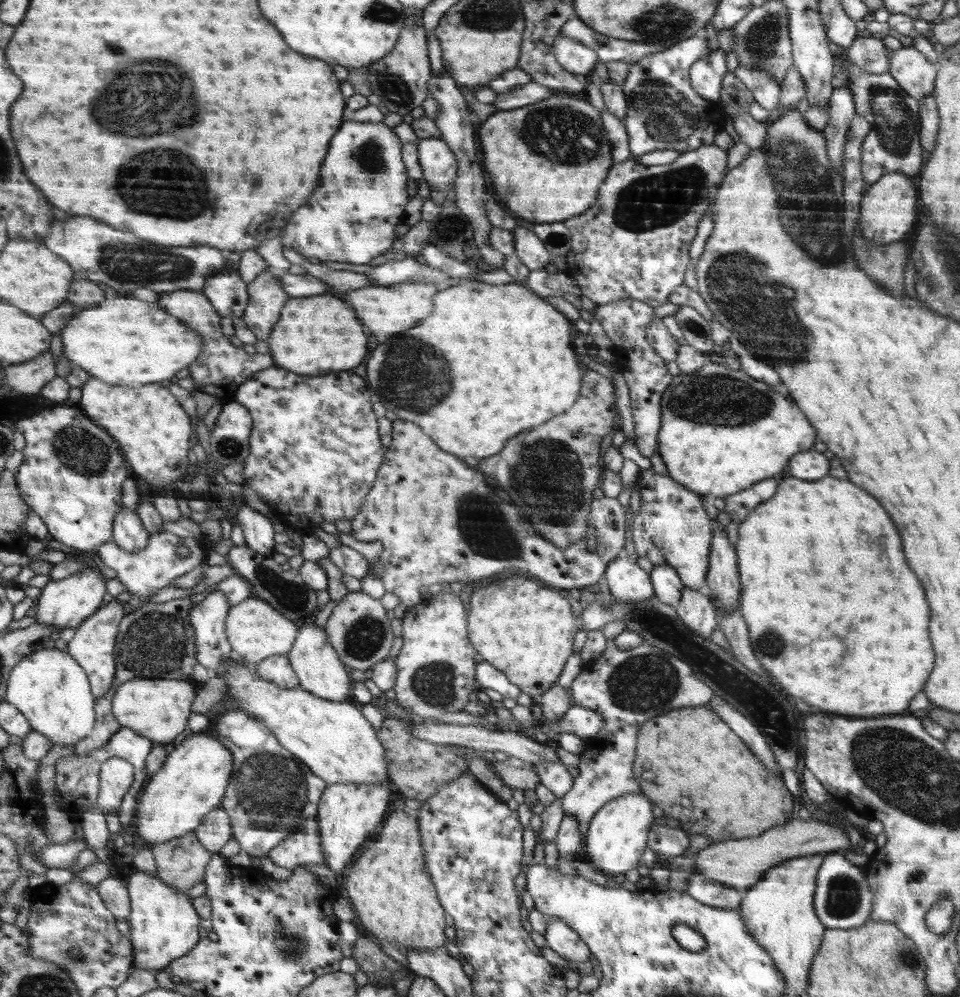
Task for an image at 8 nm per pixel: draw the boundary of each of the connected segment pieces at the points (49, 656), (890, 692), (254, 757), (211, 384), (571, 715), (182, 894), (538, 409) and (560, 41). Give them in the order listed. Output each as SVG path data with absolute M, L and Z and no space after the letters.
M54 647L40 650L26 657L12 672L9 692L5 701L16 704L31 720L36 732L50 735L55 745L77 745L84 738L89 737L97 726L97 702L93 694L93 687L88 671L78 662L70 651L64 652Z
M826 476L816 482L806 482L800 478L786 478L778 484L774 498L756 506L748 518L739 524L737 561L742 558L742 602L740 610L748 624L748 636L754 650L754 656L760 660L764 670L792 696L802 698L806 704L818 706L822 710L848 714L848 716L880 716L880 714L896 714L908 708L910 700L922 690L928 680L928 674L934 668L934 652L928 638L928 604L924 598L924 590L916 578L916 574L908 568L900 536L886 514L886 510L864 490L846 480L836 480Z
M232 710L227 714L224 714L221 718L213 720L211 722L209 730L212 734L216 735L221 742L224 742L226 746L234 752L235 755L235 764L237 764L236 770L234 770L234 777L230 786L228 786L228 794L226 794L225 801L222 802L221 806L226 807L226 811L232 816L233 826L234 826L234 839L236 839L240 846L241 850L245 850L250 857L264 857L268 855L276 865L279 867L284 867L292 870L296 865L307 865L307 864L318 864L318 866L326 866L326 857L322 853L322 847L320 847L320 832L319 832L319 823L317 820L317 810L322 798L324 789L327 787L327 782L318 778L308 766L305 766L298 758L295 758L288 750L285 750L281 743L274 736L273 732L269 730L268 727L263 726L260 722L256 720L251 720L250 716L242 713L241 711Z
M178 290L173 293L159 294L160 306L170 314L184 319L192 329L196 329L205 340L205 351L193 365L189 366L190 378L195 382L196 388L202 392L214 395L220 402L228 403L237 400L238 389L249 380L254 373L274 366L274 358L270 354L250 354L232 344L222 330L222 315L217 306L209 300L205 292L197 290Z
M573 705L561 720L544 724L548 725L553 740L561 734L574 734L585 739L601 732L601 722L603 719L596 712Z
M132 870L126 878L133 900L128 923L136 954L134 970L166 970L180 956L188 955L190 950L200 944L200 928L204 926L204 918L198 913L194 899L186 891L166 883L160 875Z
M466 280L447 286L438 292L433 300L438 302L438 310L434 310L434 314L426 317L426 322L420 321L418 326L396 334L384 344L378 345L367 364L370 383L378 383L376 394L379 396L379 401L382 402L382 406L386 410L394 412L398 419L422 426L422 430L426 434L430 434L429 438L438 442L437 445L443 451L450 450L450 454L456 454L460 458L464 458L464 456L488 458L488 456L498 454L504 448L508 438L516 436L522 430L530 430L532 426L544 424L546 420L566 412L576 402L576 398L579 397L580 390L582 390L582 374L580 374L580 364L578 364L574 348L572 348L572 324L564 316L564 313L560 314L556 307L547 303L542 296L537 295L520 282L496 285Z
M560 36L554 40L554 56L562 68L585 76L591 74L597 62L597 54L593 48L584 46L578 40Z

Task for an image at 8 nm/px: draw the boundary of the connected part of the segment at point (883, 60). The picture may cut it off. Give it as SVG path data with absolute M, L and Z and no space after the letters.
M857 37L848 47L850 62L872 74L889 71L889 51L881 39Z

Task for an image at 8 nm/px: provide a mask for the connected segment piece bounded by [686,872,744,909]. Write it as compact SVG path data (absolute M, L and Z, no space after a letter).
M694 872L688 879L686 893L693 895L698 902L713 907L734 909L741 905L744 892L710 881L702 873Z

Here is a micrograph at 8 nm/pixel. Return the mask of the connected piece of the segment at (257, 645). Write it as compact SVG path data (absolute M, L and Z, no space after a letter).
M256 596L234 606L227 618L227 630L234 652L255 665L272 655L287 655L300 632L297 623L283 615L279 608Z

